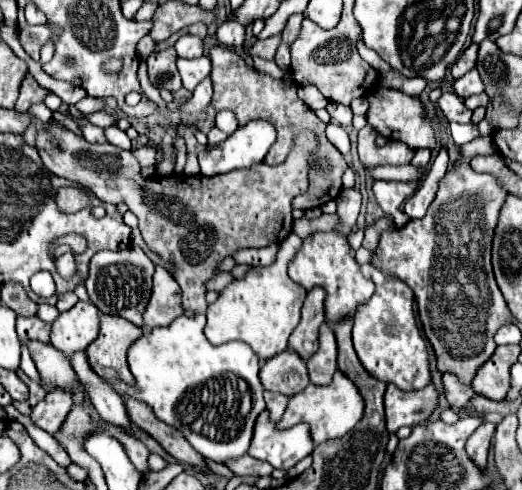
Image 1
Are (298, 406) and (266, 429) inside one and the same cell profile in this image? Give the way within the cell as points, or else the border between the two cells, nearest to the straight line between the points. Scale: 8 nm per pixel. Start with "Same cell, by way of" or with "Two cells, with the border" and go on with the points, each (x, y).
Two cells, with the border (277, 423), (278, 428), (281, 428), (282, 430), (291, 428), (292, 426), (297, 426), (301, 423), (309, 424), (312, 440), (314, 441), (315, 445)

